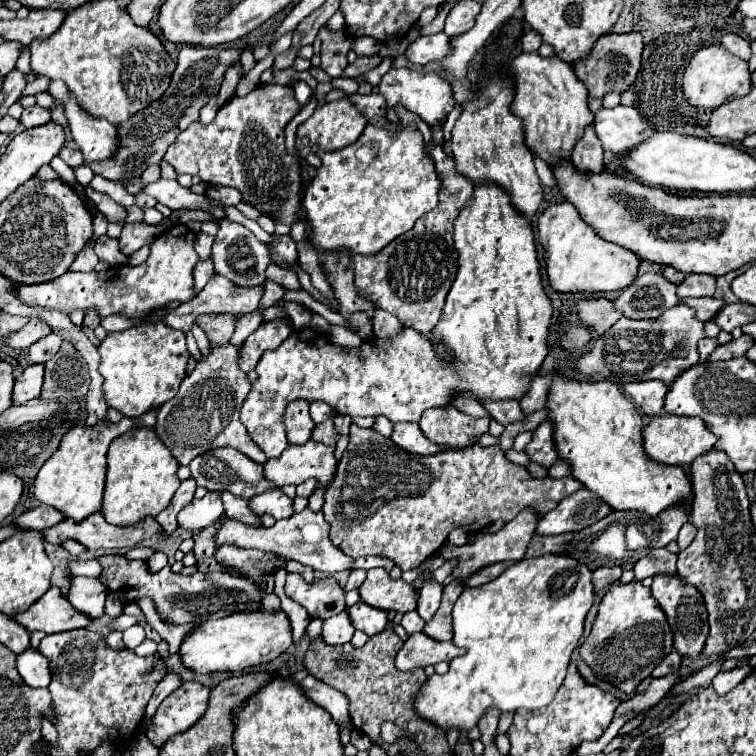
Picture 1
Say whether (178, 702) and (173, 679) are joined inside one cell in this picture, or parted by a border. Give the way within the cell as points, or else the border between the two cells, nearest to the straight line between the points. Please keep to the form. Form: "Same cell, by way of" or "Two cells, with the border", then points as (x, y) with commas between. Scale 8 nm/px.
Two cells, with the border (152, 719), (164, 698), (170, 697), (170, 694), (173, 694), (174, 690), (177, 690), (183, 683)

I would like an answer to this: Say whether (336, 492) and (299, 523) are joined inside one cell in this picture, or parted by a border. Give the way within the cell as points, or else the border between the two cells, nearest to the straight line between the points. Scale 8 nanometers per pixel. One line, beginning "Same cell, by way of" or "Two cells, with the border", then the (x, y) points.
Two cells, with the border (321, 511), (324, 513), (326, 522), (331, 526), (330, 540), (332, 544), (353, 559)

